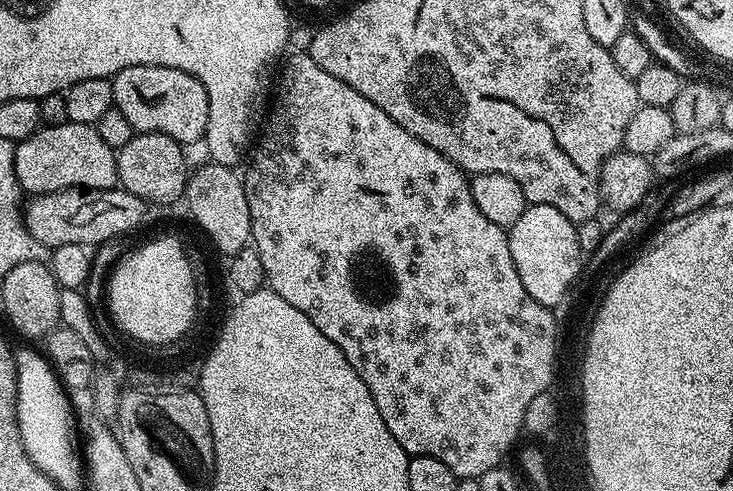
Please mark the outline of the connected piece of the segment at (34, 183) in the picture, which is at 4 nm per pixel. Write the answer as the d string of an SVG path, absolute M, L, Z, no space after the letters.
M66 123L53 128L44 126L30 138L19 141L16 144L14 164L16 177L21 189L28 194L39 194L41 192L57 192L67 188L97 188L106 190L117 187L120 183L118 168L116 167L117 149L106 146L102 138L97 134L95 127L91 124Z

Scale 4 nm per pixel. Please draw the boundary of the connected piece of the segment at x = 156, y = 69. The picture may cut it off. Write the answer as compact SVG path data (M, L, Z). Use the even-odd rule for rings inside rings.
M130 66L122 70L117 76L111 77L112 81L112 102L122 115L128 119L133 133L157 132L174 138L179 144L191 146L192 143L203 141L204 131L208 129L208 91L190 74L186 74L177 68L170 66Z

